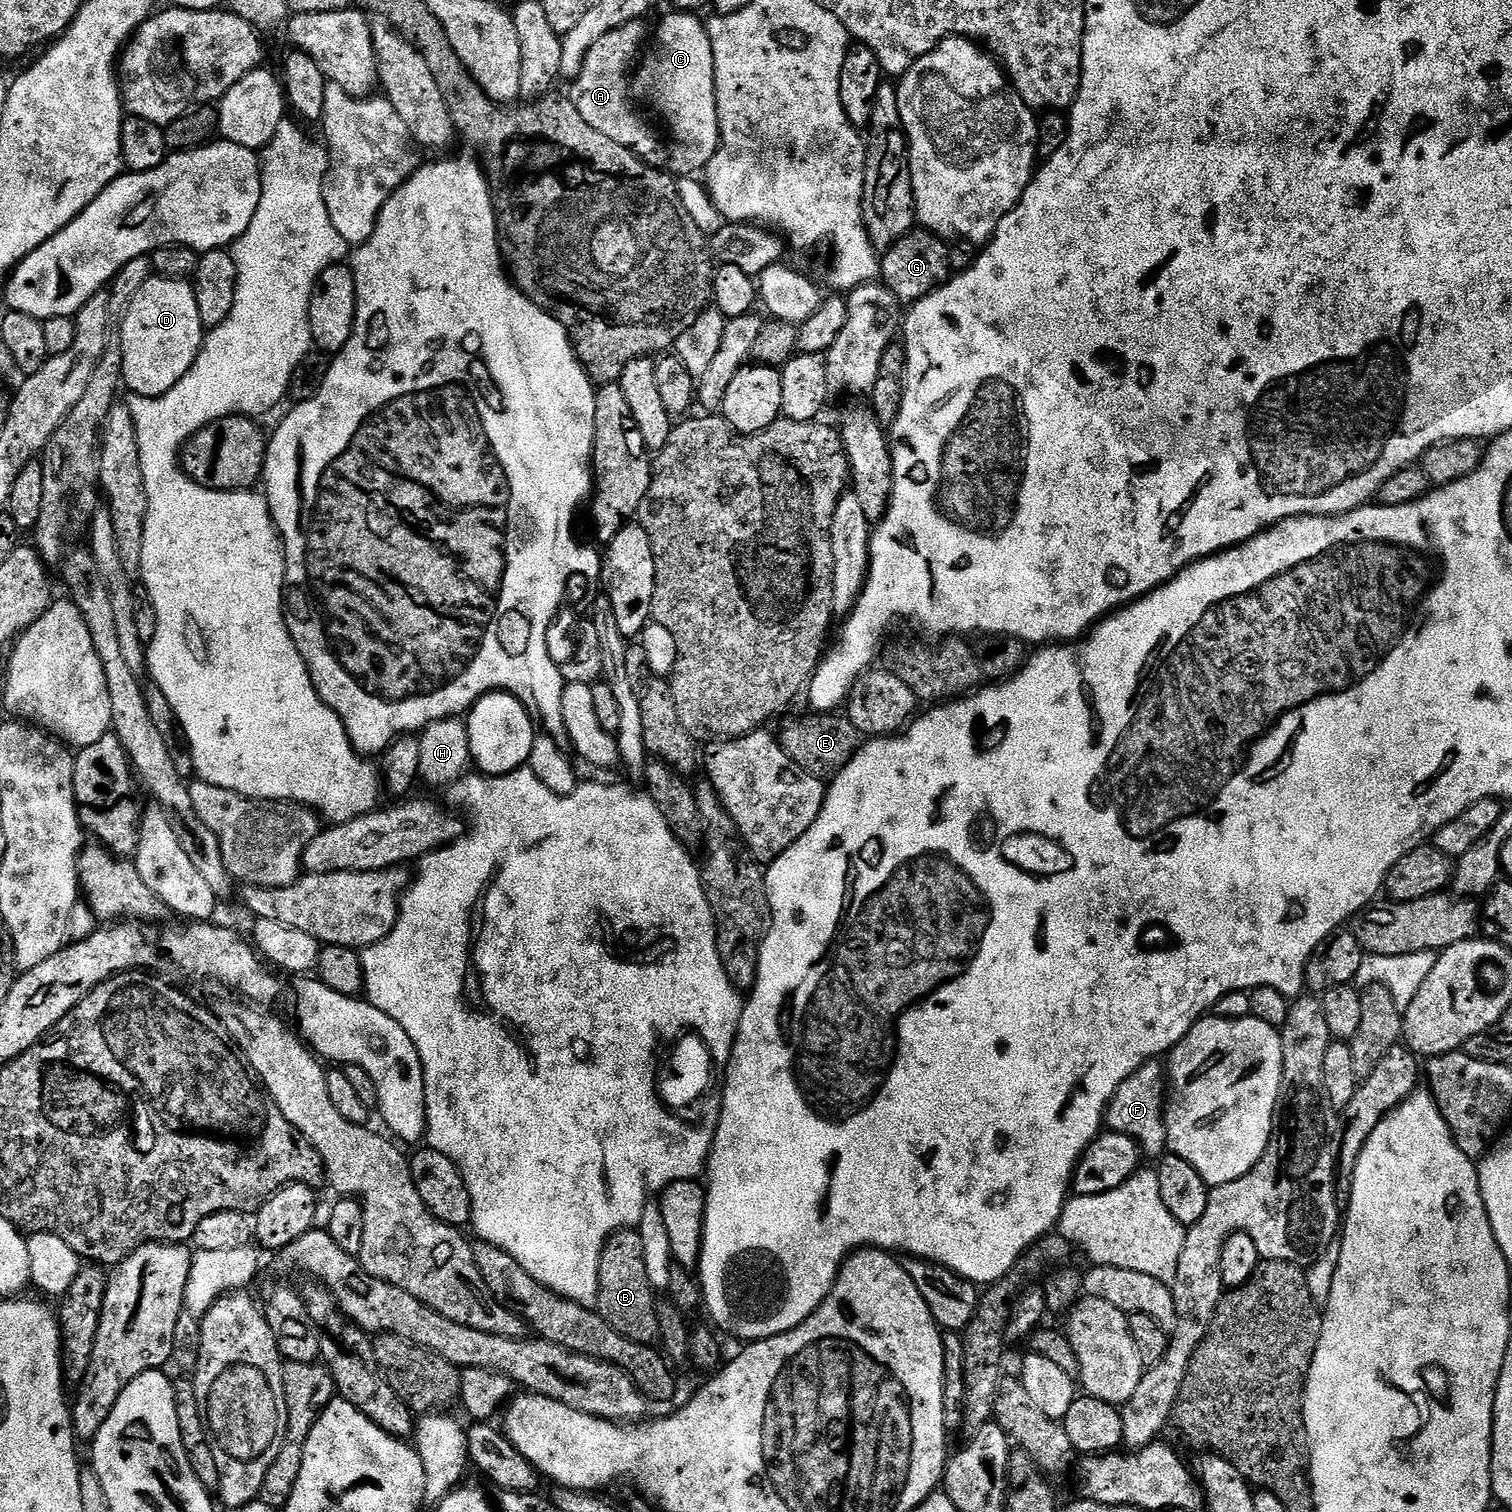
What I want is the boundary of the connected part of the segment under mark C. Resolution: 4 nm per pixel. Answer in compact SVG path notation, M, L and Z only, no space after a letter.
M679 10L669 11L669 16L664 16L660 20L660 25L654 28L654 40L656 36L656 56L645 55L642 63L635 69L634 75L630 80L630 91L637 101L645 100L662 119L668 123L668 132L672 135L672 140L676 145L672 148L672 153L667 153L666 160L672 163L671 171L677 177L691 177L693 174L700 174L707 169L709 162L716 156L722 147L722 137L720 135L720 119L718 118L718 110L716 109L716 83L714 82L714 50L710 46L710 38L708 37L708 29L703 19L699 15L691 12L681 12Z

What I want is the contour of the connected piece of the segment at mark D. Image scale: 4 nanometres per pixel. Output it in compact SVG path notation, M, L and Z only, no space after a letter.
M156 276L148 280L130 302L122 317L118 343L122 350L123 383L137 396L161 396L188 373L204 344L206 329L198 318L195 287L187 279L169 280Z

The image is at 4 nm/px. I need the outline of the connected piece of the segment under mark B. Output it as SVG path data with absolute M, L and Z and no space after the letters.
M630 1228L616 1232L604 1243L600 1255L595 1311L599 1312L607 1324L614 1326L618 1334L639 1344L652 1346L660 1338L657 1301L650 1279L646 1276L645 1257L642 1254L642 1241L638 1232Z

